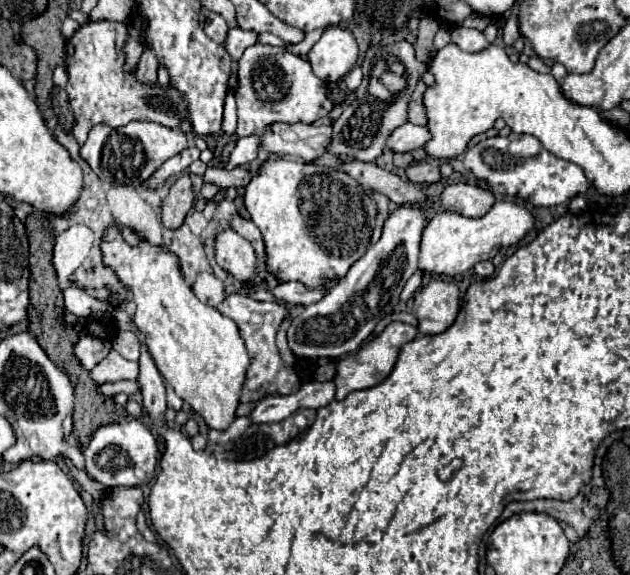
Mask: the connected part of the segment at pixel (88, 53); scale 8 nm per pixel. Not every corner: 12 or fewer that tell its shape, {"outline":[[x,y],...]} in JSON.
{"outline":[[116,21],[66,43],[66,93],[80,145],[98,123],[180,129],[176,87],[124,71]]}

